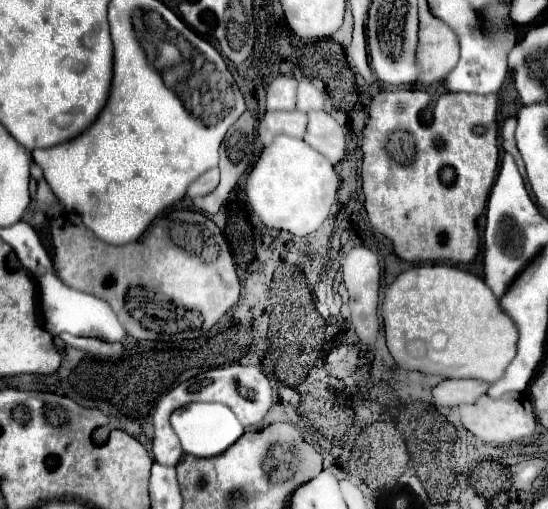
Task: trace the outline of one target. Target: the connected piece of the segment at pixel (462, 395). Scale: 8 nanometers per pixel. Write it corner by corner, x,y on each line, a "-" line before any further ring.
444,380
432,390
432,394
440,406
460,406
474,404
488,392
488,388
490,384
482,380

